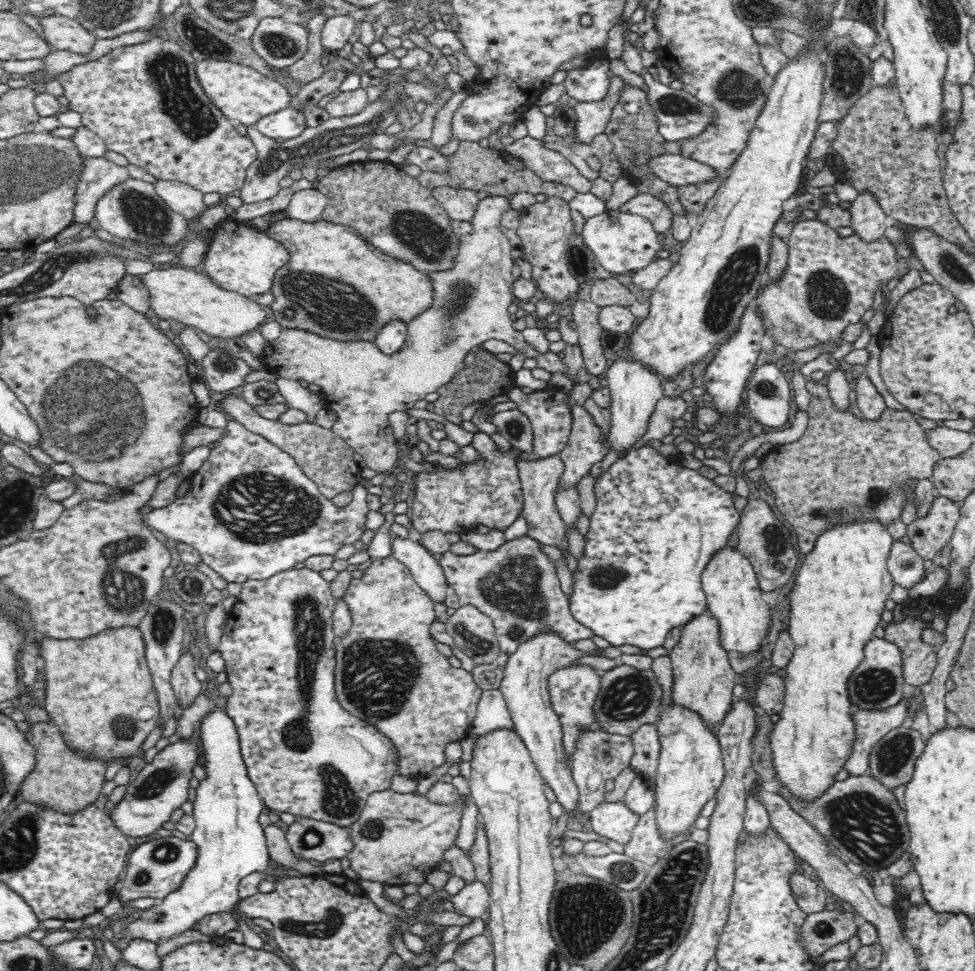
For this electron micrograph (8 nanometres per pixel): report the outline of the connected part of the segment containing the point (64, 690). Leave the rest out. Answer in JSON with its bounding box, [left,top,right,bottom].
[37,627,159,764]

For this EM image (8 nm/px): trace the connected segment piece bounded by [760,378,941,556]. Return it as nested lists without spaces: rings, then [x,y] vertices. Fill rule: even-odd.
[[[806,378],[806,388],[811,399],[807,408],[809,423],[803,435],[792,443],[775,445],[760,462],[762,479],[773,490],[778,510],[794,527],[797,548],[804,556],[814,550],[814,542],[824,528],[836,522],[854,518],[876,519],[886,527],[893,520],[900,519],[906,500],[906,493],[900,489],[900,484],[908,484],[912,478],[930,478],[936,462],[941,459],[940,453],[930,446],[927,432],[916,421],[917,416],[910,411],[888,407],[878,420],[860,419],[849,410],[838,411],[828,395],[826,385]]]

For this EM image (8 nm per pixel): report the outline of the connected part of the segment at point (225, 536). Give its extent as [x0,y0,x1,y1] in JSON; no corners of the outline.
[142,418,369,584]

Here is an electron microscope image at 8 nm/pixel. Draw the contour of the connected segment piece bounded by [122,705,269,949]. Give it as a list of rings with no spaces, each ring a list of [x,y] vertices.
[[[216,705],[213,711],[203,716],[197,736],[202,759],[200,764],[206,772],[206,778],[199,780],[199,786],[195,788],[195,829],[188,836],[198,847],[196,864],[182,880],[180,890],[174,890],[161,901],[155,899],[152,907],[145,909],[139,919],[127,925],[122,943],[126,944],[132,939],[146,939],[158,946],[192,929],[204,916],[226,911],[236,917],[238,929],[243,932],[244,945],[262,949],[265,942],[248,927],[245,916],[236,911],[236,904],[239,902],[241,880],[252,872],[268,870],[269,850],[264,828],[259,822],[264,803],[256,785],[248,776],[246,763],[240,753],[238,729],[222,707]]]

